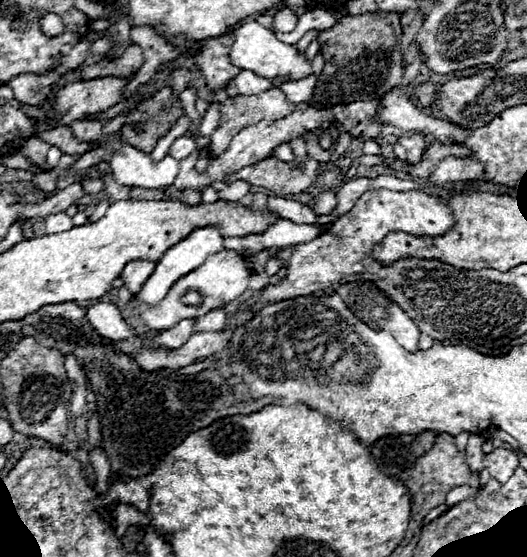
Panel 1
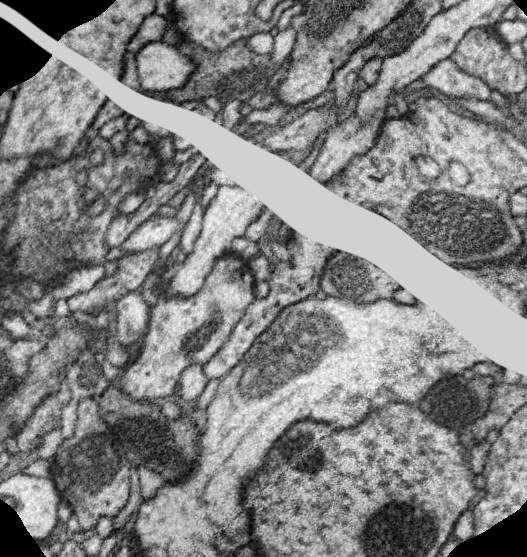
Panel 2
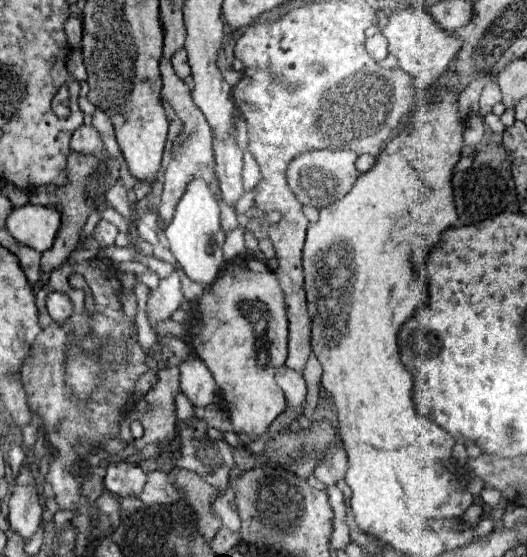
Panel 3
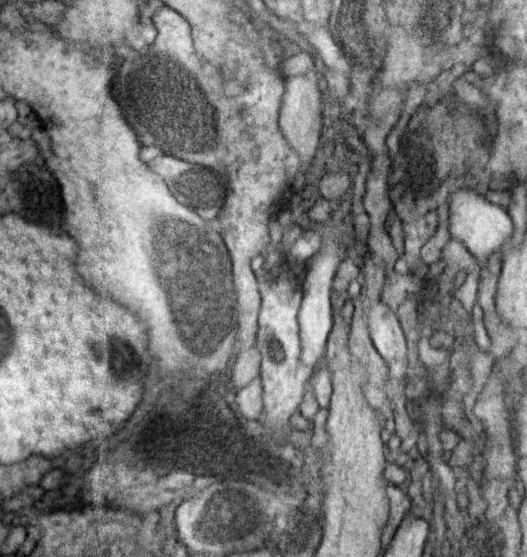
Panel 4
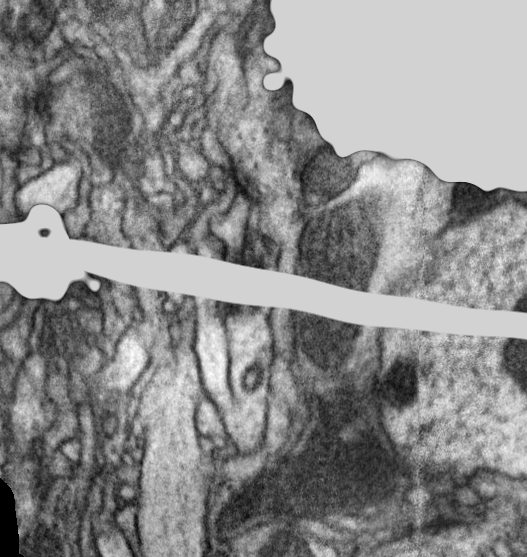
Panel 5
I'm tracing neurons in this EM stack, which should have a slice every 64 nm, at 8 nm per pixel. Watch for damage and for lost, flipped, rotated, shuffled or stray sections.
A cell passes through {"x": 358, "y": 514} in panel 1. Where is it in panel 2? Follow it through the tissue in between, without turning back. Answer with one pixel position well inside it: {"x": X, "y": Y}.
{"x": 337, "y": 511}

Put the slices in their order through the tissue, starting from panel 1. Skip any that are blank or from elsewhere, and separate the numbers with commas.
1, 5, 4, 2, 3

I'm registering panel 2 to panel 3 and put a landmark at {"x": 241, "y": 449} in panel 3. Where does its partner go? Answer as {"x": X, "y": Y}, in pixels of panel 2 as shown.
{"x": 114, "y": 393}

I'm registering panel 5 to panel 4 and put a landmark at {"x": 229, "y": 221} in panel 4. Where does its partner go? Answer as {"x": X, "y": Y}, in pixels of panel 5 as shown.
{"x": 298, "y": 207}

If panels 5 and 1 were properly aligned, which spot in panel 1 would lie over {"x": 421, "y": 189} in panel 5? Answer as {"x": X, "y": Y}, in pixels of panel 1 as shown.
{"x": 389, "y": 401}

